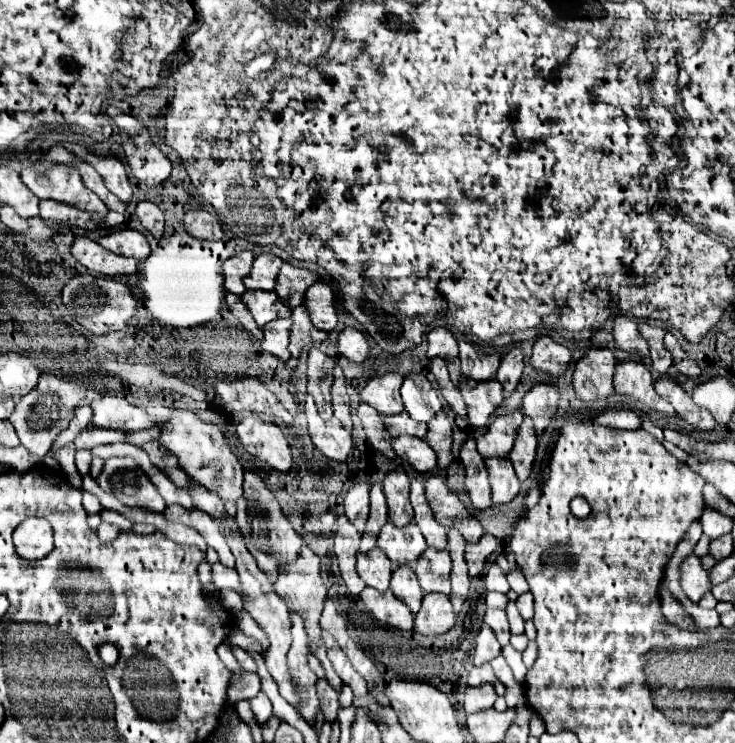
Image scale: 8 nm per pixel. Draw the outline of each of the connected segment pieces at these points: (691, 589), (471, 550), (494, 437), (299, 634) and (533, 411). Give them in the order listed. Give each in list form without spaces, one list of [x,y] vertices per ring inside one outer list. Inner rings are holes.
[[[690,555],[680,563],[680,587],[684,591],[684,595],[692,601],[698,603],[700,597],[710,591],[712,583],[708,577],[708,571],[702,569],[700,559]]]
[[[482,535],[482,539],[478,543],[466,545],[466,561],[470,567],[470,575],[478,577],[484,571],[484,565],[488,561],[488,557],[494,553],[498,541],[492,535]]]
[[[514,411],[512,415],[504,417],[494,417],[488,425],[488,429],[476,437],[478,443],[478,453],[482,453],[484,459],[488,457],[508,457],[516,433],[522,425],[522,413]]]
[[[290,615],[292,617],[292,649],[288,651],[288,669],[290,669],[290,679],[294,681],[294,685],[298,685],[298,693],[300,693],[300,715],[302,719],[310,725],[310,721],[314,721],[314,713],[318,713],[318,697],[316,697],[316,675],[310,671],[308,667],[308,655],[310,655],[310,647],[308,647],[308,637],[302,625],[302,619],[298,615]]]
[[[534,385],[524,395],[522,413],[534,421],[536,433],[544,433],[558,409],[558,389],[554,385]]]

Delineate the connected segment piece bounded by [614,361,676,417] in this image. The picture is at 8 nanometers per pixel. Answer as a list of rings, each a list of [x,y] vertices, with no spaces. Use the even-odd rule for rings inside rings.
[[[634,361],[618,363],[614,373],[614,391],[618,395],[634,397],[640,403],[644,403],[648,409],[660,411],[668,417],[676,415],[674,407],[654,391],[652,375],[644,363],[634,363]]]

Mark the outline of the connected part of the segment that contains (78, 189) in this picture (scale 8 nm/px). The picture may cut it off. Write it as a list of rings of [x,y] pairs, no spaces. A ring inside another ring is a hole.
[[[56,165],[44,173],[34,169],[24,169],[20,173],[22,183],[38,197],[38,199],[52,199],[60,203],[68,203],[80,207],[90,213],[98,213],[102,217],[108,215],[108,207],[94,195],[80,179],[78,169]]]

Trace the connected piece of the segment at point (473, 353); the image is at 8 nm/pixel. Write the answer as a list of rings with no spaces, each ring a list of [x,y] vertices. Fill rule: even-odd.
[[[458,341],[458,345],[460,345],[460,361],[462,361],[460,373],[464,379],[474,379],[474,381],[494,379],[494,373],[498,371],[500,365],[498,353],[486,355],[466,341]]]

